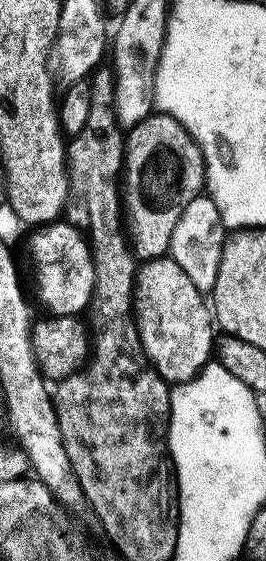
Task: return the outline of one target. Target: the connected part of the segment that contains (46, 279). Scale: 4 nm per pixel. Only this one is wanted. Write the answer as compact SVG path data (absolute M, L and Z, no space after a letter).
M65 220L41 225L28 238L28 254L32 257L32 278L36 281L36 294L52 316L76 316L91 301L94 285L94 266L91 247L85 235L80 234Z

